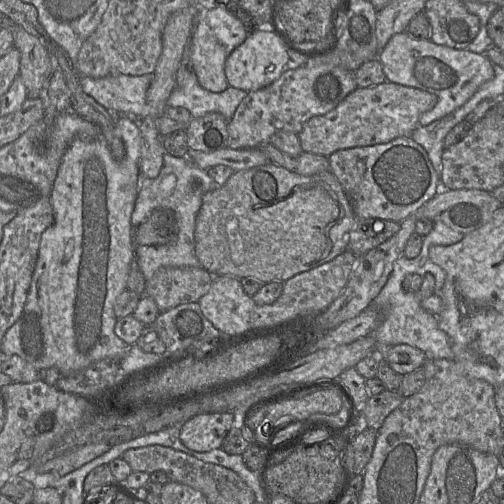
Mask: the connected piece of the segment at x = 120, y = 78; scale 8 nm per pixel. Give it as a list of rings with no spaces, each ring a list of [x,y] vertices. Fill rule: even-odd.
[[[110,74],[102,78],[80,76],[80,85],[85,94],[108,111],[136,119],[149,114],[146,92],[151,79],[149,74]]]

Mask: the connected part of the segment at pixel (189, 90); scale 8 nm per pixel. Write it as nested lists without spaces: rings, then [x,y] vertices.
[[[189,44],[186,45],[176,74],[175,86],[166,105],[187,109],[193,119],[201,118],[208,113],[219,113],[229,121],[247,95],[246,91],[230,86],[219,93],[204,89],[192,69]]]

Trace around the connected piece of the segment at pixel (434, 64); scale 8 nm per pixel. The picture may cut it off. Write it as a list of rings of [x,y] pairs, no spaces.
[[[406,31],[392,36],[377,59],[382,64],[386,81],[414,87],[438,97],[435,107],[420,116],[420,126],[429,125],[460,108],[484,83],[494,77],[493,63],[485,54],[437,45],[430,40],[415,39]]]

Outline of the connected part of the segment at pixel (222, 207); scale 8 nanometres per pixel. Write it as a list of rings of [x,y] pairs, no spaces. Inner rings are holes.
[[[268,163],[235,171],[224,185],[204,194],[195,222],[195,255],[200,267],[213,276],[252,277],[264,283],[285,282],[346,251],[348,234],[358,220],[348,195],[331,171],[300,175]]]

